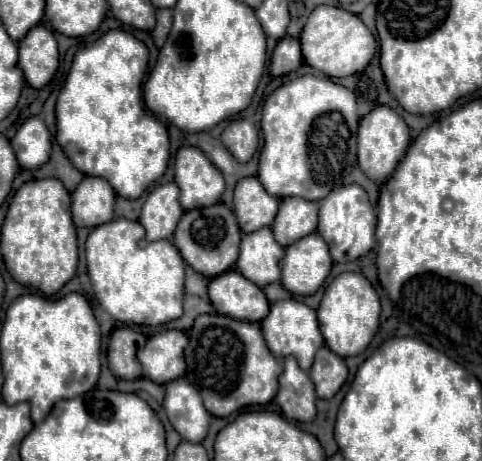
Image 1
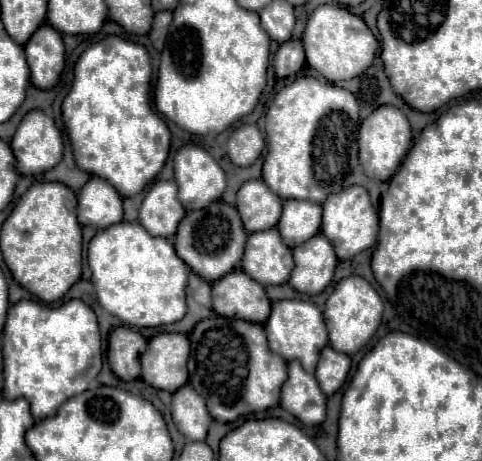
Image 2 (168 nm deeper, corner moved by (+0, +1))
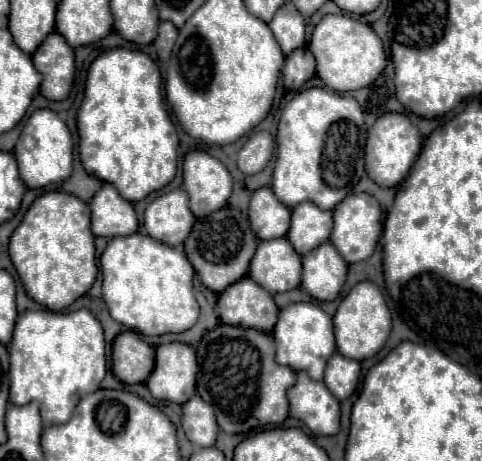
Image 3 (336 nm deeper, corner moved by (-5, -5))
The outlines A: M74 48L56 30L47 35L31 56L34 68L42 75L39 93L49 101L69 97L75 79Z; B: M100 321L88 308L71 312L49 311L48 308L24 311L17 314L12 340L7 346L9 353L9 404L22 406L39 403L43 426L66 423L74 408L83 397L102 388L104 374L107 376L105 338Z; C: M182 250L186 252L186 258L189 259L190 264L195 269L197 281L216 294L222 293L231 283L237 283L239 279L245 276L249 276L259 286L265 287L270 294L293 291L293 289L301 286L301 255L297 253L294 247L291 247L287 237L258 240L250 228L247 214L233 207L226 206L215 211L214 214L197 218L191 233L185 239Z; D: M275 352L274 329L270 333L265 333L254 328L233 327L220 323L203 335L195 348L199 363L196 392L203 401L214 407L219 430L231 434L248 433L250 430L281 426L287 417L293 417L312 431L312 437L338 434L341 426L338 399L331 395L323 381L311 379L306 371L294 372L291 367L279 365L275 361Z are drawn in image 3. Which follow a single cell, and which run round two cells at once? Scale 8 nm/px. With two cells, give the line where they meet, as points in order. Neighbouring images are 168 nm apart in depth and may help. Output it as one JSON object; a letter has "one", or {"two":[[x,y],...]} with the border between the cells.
{"A":"one","B":"one","C":{"two":[[259,240],[256,250],[249,261],[247,275]]},"D":{"two":[[297,372],[294,384],[286,391],[288,416]]}}

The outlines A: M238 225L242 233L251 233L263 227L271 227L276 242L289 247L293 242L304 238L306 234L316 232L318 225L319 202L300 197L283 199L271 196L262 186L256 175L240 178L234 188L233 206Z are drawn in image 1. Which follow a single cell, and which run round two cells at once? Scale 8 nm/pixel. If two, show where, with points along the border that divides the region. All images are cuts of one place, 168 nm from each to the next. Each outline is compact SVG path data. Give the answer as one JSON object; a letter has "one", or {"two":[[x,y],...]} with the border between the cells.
{"A":{"two":[[280,199],[276,213],[271,226]]}}

